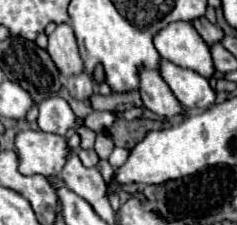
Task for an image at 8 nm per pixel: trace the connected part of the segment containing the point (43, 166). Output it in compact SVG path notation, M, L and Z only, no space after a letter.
M40 130L20 132L16 136L16 150L20 156L18 170L24 176L58 174L64 168L68 156L72 154L72 148L68 146L64 136Z

